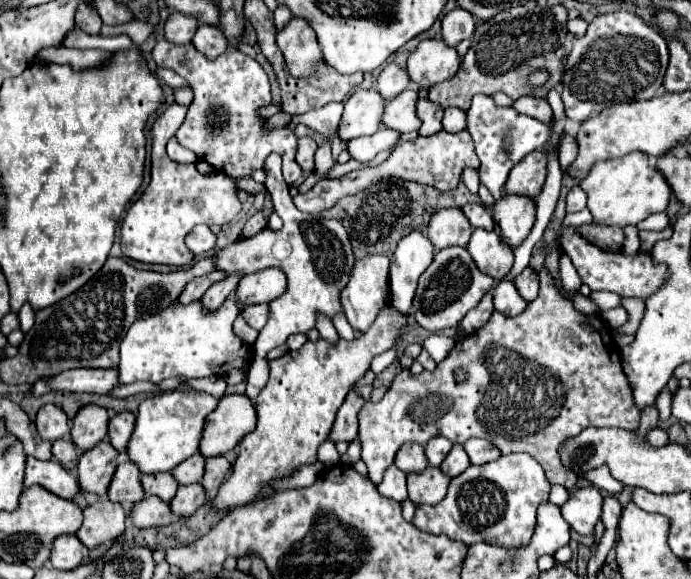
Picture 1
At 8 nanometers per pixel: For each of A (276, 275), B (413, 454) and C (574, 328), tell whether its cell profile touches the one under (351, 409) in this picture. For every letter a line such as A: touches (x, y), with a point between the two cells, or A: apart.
A: apart
B: apart
C: touches (358, 419)

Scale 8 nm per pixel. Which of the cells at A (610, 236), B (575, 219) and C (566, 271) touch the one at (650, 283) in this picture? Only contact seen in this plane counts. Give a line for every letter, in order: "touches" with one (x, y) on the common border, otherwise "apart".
A: touches (596, 243)
B: touches (565, 228)
C: touches (573, 265)

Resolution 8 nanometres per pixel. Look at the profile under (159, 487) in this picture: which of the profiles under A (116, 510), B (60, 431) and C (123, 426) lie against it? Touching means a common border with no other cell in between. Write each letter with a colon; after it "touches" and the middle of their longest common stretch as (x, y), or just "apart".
A: apart
B: apart
C: apart

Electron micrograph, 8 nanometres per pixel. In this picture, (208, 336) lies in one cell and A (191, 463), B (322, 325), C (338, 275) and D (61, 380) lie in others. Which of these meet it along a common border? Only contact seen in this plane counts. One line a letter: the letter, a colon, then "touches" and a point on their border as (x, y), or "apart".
A: apart
B: apart
C: touches (250, 358)
D: touches (117, 375)

